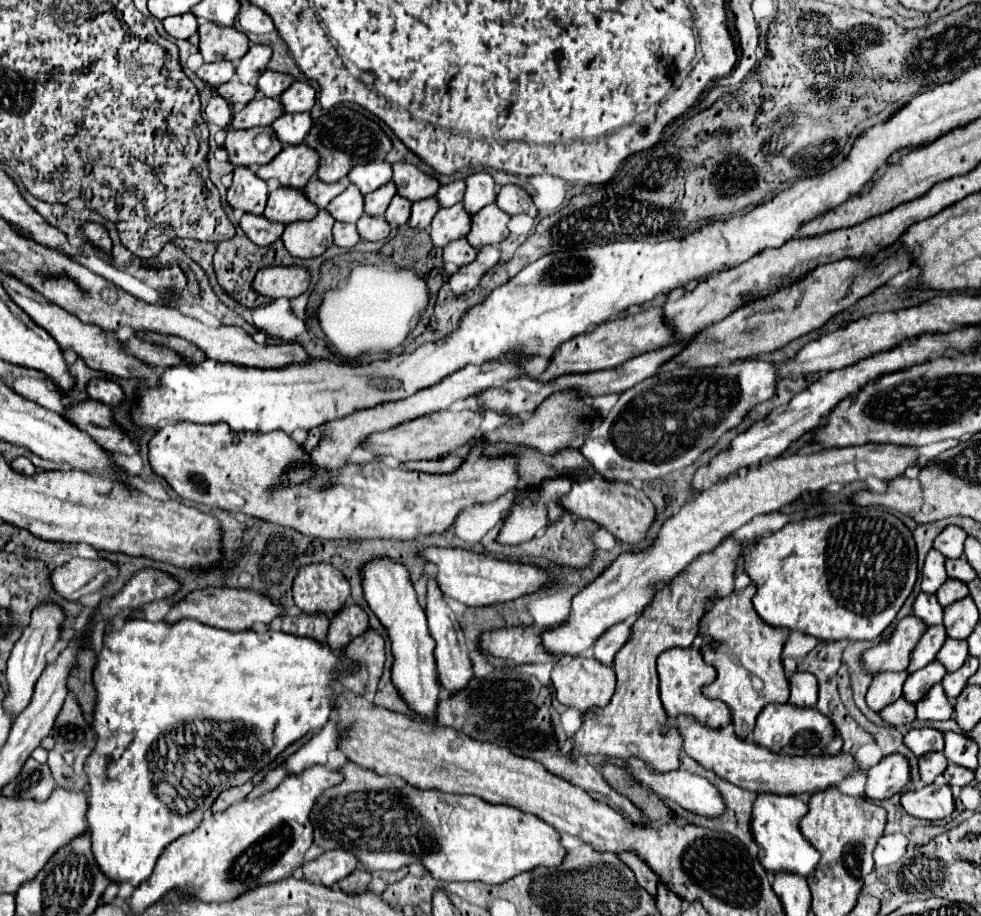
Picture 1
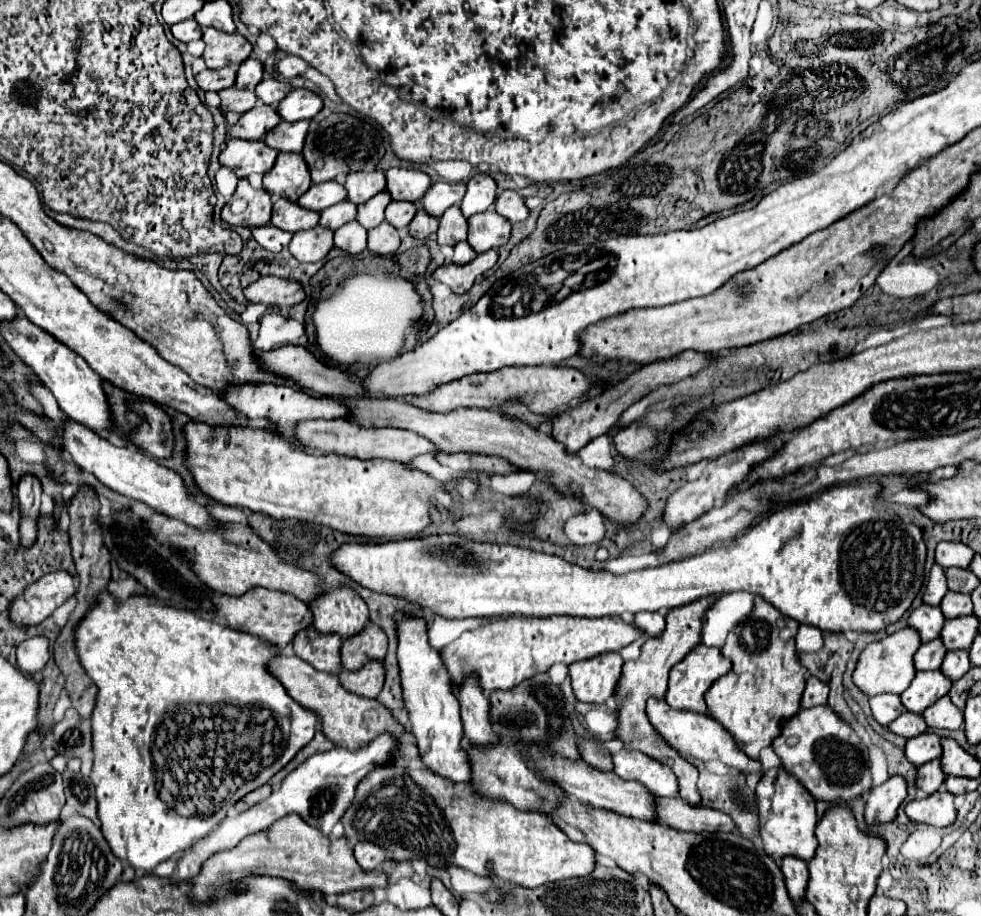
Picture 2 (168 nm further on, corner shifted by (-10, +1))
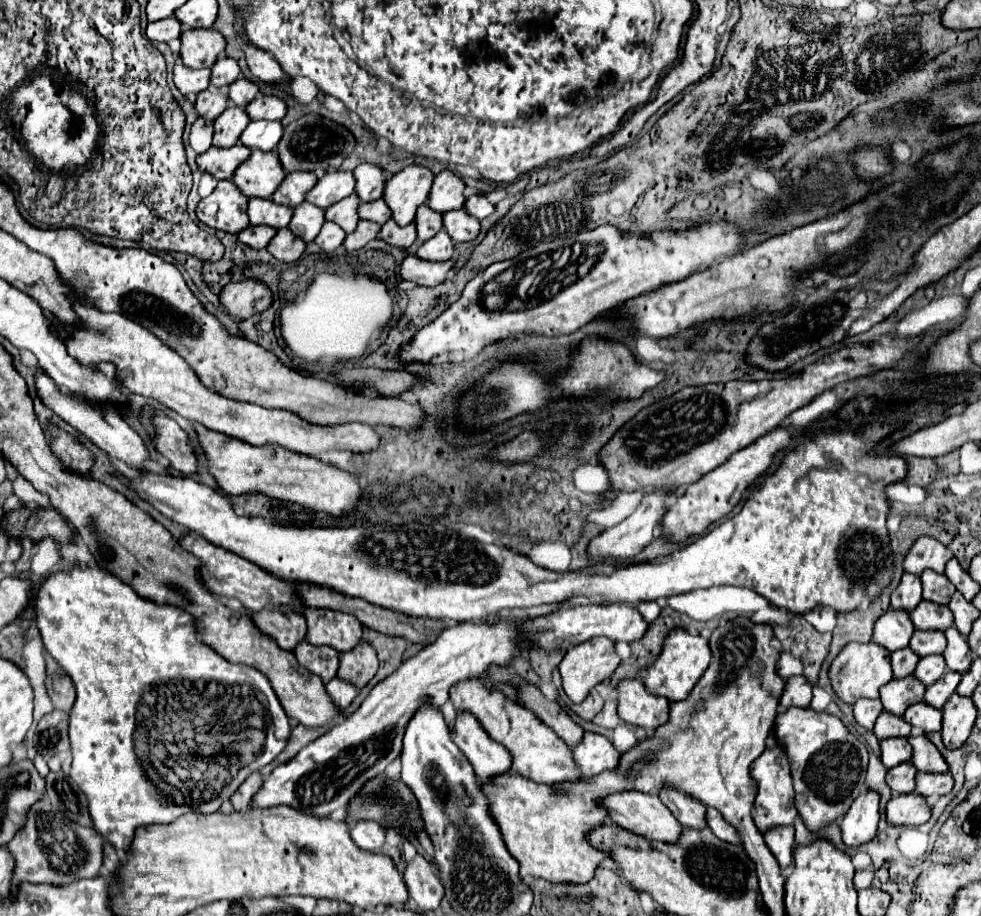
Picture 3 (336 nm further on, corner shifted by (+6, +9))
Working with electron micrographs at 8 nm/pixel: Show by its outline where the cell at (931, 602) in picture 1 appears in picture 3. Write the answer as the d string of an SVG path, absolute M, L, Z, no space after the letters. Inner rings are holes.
M886 611L874 627L872 641L884 645L888 651L896 651L908 645L914 633L914 623L908 611Z

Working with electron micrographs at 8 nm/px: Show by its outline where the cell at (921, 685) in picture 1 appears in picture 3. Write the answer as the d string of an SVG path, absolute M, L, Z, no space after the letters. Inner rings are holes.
M908 675L886 683L880 689L880 701L888 713L902 717L906 707L924 699L924 691L926 691L926 685L920 683L920 679L916 679L914 675Z

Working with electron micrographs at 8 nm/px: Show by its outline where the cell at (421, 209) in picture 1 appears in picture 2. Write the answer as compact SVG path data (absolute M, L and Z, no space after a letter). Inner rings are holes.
M418 211L408 229L410 229L410 235L412 235L412 237L416 237L416 239L426 239L430 233L436 233L436 231L438 231L438 219L426 215L424 211Z

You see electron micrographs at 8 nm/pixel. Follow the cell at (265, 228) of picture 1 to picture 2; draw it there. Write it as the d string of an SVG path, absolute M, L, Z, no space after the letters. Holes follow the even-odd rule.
M264 225L264 227L252 227L252 235L254 239L266 249L266 251L272 251L272 253L280 253L284 247L288 247L290 239L292 239L292 233L288 231L280 231L272 225Z

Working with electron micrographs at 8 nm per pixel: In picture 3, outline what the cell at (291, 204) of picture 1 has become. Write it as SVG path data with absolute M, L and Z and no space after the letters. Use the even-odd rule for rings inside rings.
M252 197L248 201L248 217L252 225L268 225L274 229L288 227L294 209L288 205L278 205L272 199Z

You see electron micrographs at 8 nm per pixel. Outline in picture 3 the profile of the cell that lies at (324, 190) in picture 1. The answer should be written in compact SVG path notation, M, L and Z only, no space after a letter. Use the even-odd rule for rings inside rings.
M298 171L298 173L288 173L286 179L282 181L282 185L278 187L278 191L272 195L272 199L280 205L288 205L288 207L296 207L300 203L304 203L308 191L316 185L318 177L310 171Z

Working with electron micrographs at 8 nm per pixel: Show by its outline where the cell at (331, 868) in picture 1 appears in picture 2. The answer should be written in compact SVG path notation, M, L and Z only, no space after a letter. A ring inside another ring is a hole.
M356 843L354 847L354 855L356 855L356 861L360 863L360 867L364 867L364 871L372 871L376 869L384 859L386 859L386 851L374 843Z

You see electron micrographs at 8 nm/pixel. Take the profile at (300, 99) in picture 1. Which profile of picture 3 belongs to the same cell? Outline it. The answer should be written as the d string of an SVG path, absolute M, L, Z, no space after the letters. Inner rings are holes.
M258 95L248 107L246 113L252 121L266 119L266 121L280 121L288 113L288 105L284 99L276 95Z

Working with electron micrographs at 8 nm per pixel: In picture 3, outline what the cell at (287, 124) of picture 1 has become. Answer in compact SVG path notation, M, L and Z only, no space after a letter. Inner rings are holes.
M250 121L244 133L240 135L240 143L260 151L272 151L282 135L280 121Z

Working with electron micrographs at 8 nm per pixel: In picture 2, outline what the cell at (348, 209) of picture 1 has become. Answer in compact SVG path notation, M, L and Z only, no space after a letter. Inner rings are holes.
M340 201L340 203L320 211L320 223L318 225L336 231L338 227L342 227L344 223L348 223L352 219L356 219L356 205L350 201Z

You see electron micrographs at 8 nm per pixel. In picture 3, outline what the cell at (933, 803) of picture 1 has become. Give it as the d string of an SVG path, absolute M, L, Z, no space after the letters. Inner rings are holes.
M920 793L892 797L886 805L886 817L892 825L922 825L930 819L932 809Z

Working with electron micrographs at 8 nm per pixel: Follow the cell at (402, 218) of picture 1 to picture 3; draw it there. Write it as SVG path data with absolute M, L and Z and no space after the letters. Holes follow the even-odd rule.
M378 199L378 201L362 203L358 207L358 215L360 215L360 219L368 219L368 221L376 221L376 223L384 225L392 217L392 211L384 199Z

